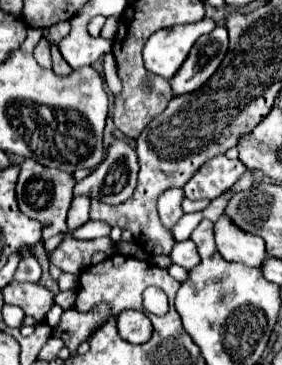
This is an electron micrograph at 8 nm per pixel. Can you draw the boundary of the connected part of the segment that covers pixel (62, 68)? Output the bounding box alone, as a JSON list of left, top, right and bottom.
[51,46,73,76]

